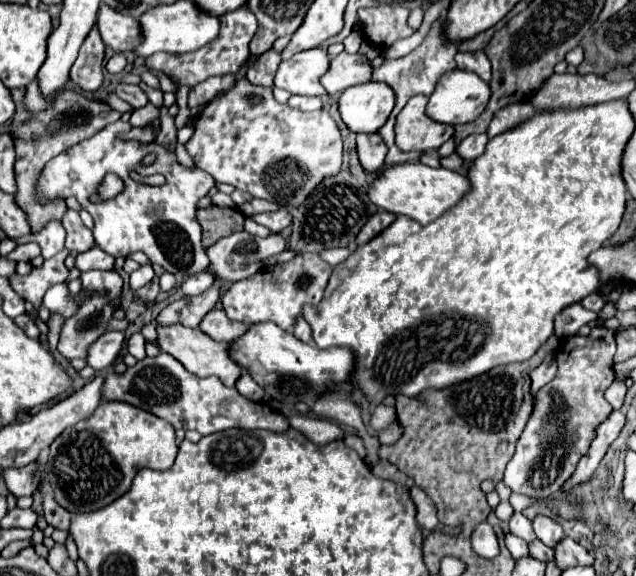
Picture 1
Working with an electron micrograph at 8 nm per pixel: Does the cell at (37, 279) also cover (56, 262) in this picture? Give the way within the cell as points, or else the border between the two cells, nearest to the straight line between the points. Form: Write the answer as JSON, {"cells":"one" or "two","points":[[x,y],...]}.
{"cells":"one","points":[[47,266]]}

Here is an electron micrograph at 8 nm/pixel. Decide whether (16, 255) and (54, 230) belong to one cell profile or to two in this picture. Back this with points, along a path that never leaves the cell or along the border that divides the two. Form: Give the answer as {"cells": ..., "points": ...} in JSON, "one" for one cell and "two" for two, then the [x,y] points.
{"cells":"two","points":[[18,245],[23,245],[23,243],[28,242],[38,243],[39,247],[41,248],[41,254]]}

